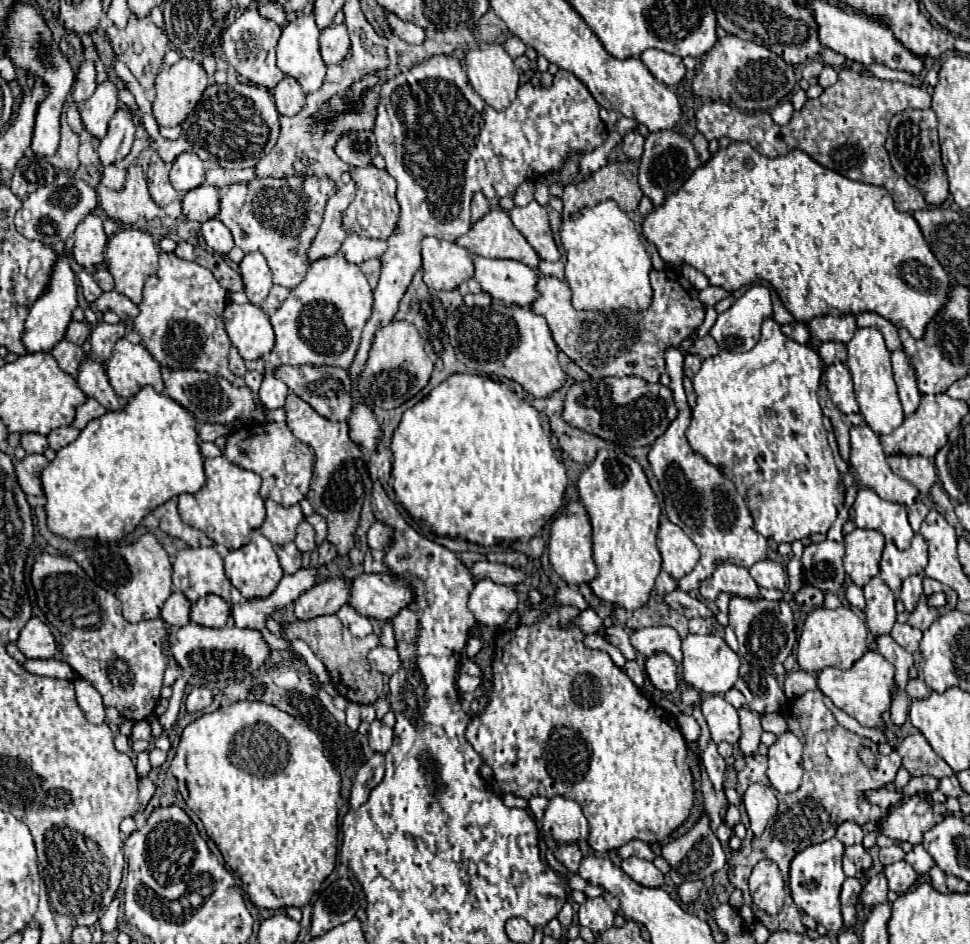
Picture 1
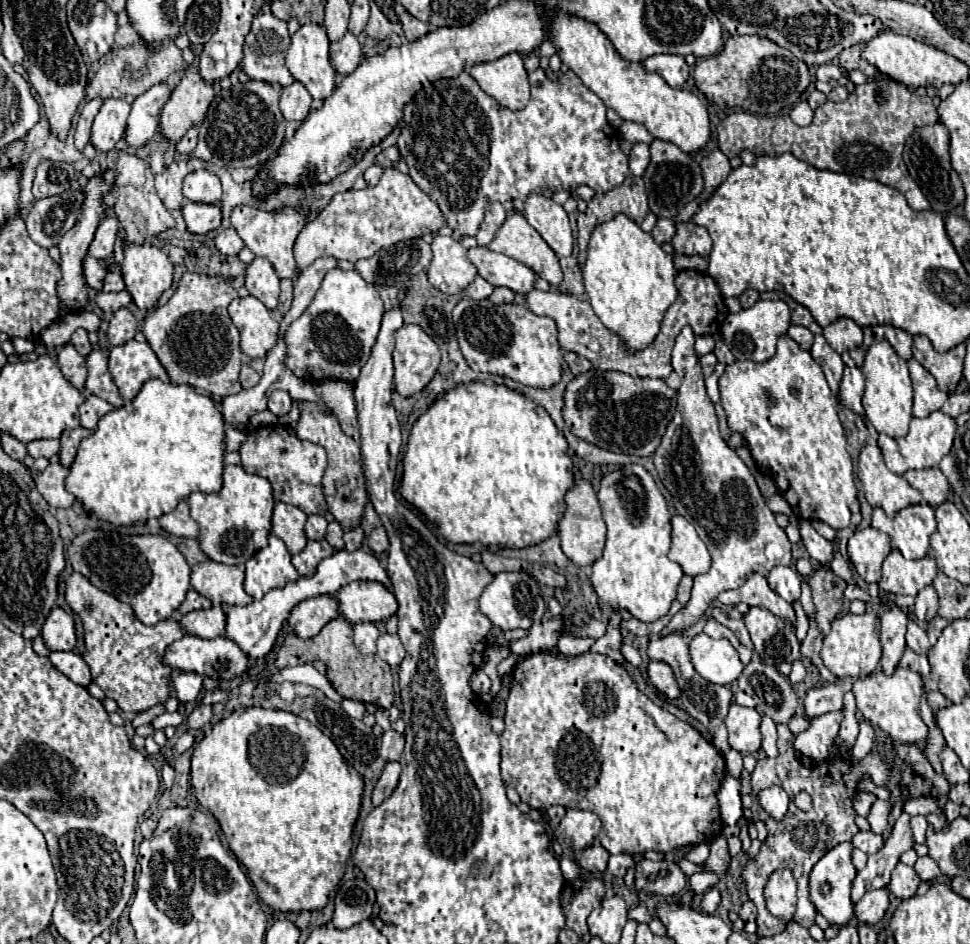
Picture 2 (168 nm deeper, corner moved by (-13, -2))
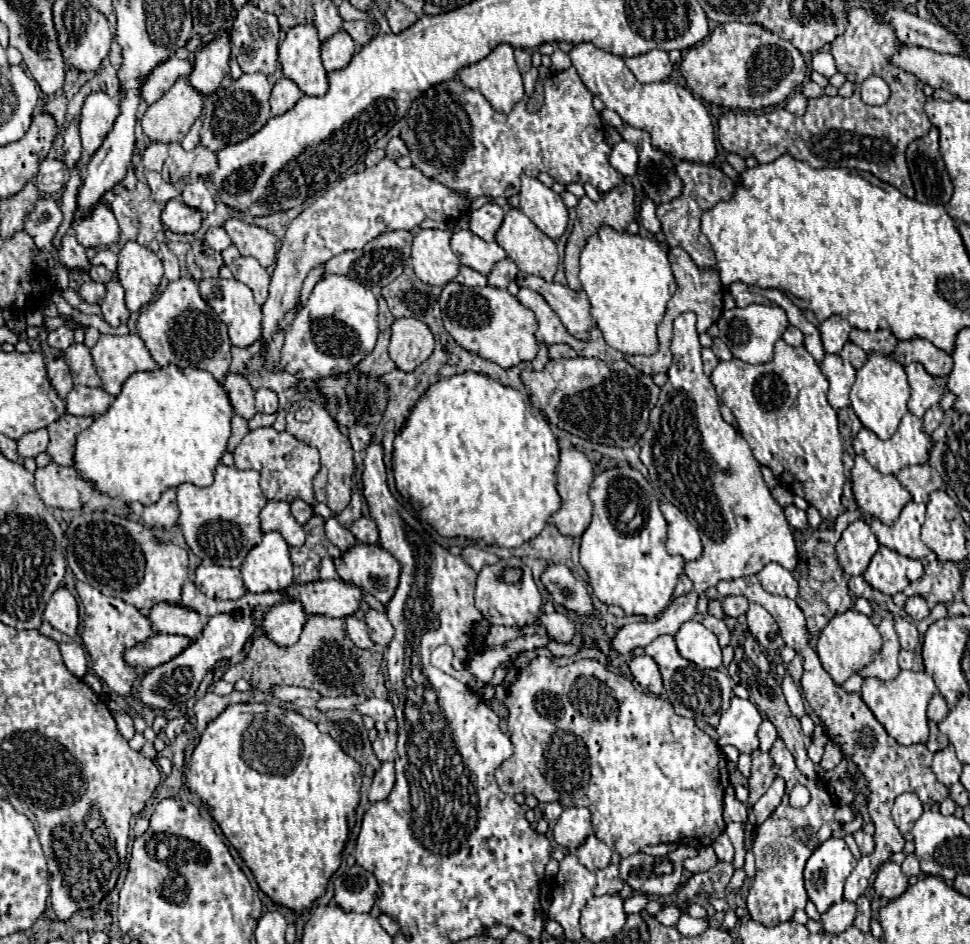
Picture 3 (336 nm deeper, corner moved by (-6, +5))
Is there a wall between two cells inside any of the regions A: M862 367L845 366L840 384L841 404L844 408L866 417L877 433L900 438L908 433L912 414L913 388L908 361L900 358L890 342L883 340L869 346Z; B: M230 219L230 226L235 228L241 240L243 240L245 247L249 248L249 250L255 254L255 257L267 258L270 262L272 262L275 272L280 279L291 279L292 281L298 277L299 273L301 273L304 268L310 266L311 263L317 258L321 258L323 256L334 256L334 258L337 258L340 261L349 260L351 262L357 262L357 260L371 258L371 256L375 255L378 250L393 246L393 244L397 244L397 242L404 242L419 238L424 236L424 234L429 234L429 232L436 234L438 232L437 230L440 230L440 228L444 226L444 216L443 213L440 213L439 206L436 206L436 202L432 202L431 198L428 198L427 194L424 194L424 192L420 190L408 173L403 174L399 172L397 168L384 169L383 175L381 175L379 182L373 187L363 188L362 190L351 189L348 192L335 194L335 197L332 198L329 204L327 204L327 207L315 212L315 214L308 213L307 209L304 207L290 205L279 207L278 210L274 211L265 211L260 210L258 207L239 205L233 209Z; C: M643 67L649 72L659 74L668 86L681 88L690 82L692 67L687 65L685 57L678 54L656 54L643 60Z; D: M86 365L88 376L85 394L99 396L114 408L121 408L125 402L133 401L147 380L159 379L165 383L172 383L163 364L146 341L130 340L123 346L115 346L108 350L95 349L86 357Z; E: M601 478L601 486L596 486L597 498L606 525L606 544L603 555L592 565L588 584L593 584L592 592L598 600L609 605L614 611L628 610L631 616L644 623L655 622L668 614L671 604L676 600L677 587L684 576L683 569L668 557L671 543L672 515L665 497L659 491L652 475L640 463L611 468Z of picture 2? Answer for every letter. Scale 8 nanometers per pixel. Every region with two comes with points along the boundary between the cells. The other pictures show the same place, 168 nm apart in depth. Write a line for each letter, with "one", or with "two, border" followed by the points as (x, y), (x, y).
A: two, border (860, 368), (864, 375), (861, 398), (864, 416)
B: two, border (313, 214), (298, 232), (292, 247), (297, 269), (300, 272)
C: one
D: two, border (107, 350), (108, 370), (124, 402)
E: one

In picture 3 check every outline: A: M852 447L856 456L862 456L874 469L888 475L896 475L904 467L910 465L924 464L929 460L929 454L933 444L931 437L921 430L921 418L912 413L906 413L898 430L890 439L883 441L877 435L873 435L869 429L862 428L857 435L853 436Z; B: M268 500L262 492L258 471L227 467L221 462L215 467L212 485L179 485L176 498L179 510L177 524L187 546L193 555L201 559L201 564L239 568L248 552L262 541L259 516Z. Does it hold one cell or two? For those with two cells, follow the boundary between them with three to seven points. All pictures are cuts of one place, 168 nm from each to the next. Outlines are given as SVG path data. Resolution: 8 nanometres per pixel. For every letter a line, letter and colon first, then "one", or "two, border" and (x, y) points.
A: one
B: one

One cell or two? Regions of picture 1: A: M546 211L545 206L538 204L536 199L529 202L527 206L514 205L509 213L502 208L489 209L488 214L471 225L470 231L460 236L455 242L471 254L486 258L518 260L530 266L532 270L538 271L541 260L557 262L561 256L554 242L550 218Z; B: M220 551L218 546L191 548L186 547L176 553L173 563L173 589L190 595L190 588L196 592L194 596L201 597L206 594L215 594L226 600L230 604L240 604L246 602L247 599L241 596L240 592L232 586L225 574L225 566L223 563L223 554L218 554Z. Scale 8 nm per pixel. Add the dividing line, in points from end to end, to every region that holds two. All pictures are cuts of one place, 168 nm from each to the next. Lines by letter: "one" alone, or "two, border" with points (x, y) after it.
A: two, border (509, 213), (510, 221), (541, 259)
B: one

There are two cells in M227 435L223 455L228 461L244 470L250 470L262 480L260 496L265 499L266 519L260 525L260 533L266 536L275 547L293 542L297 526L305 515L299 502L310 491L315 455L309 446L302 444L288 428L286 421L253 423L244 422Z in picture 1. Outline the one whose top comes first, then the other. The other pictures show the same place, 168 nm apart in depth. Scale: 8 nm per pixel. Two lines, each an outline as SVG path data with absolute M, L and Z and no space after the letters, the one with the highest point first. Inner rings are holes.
M286 421L253 423L244 422L227 435L227 442L223 455L228 461L244 470L250 470L260 476L262 480L260 496L271 498L274 502L284 506L294 506L306 498L310 491L311 478L315 455L309 446L302 444L288 428Z
M265 499L266 519L260 525L260 533L266 536L275 547L293 542L297 534L297 526L305 515L301 506L284 507L272 500Z

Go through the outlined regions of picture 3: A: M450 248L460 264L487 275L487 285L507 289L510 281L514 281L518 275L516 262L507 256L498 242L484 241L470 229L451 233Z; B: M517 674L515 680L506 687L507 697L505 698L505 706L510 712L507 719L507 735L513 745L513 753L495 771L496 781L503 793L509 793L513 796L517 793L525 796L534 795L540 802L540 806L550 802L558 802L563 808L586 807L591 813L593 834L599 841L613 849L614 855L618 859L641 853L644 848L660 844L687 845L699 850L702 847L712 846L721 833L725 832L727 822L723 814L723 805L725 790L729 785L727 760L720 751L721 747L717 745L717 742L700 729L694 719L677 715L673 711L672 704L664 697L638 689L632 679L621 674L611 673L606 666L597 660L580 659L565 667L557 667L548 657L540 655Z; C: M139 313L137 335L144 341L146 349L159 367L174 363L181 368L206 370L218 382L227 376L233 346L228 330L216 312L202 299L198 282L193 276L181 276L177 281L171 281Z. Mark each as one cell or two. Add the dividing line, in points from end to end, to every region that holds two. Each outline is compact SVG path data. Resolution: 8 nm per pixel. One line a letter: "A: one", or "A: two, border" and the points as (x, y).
A: two, border (507, 256), (498, 260), (491, 267), (487, 276)
B: one
C: one

